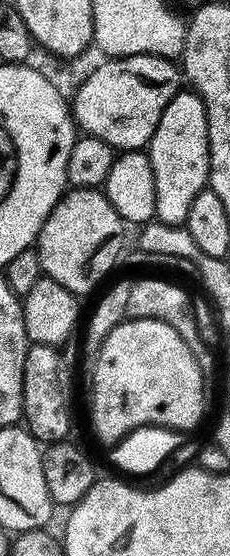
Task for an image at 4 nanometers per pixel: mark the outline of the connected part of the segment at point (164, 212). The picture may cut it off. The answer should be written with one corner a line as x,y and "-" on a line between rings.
183,90
164,110
160,126
148,149
152,170
156,174
157,219
168,226
183,227
189,211
201,192
207,191
210,183
210,135
208,114
197,92

